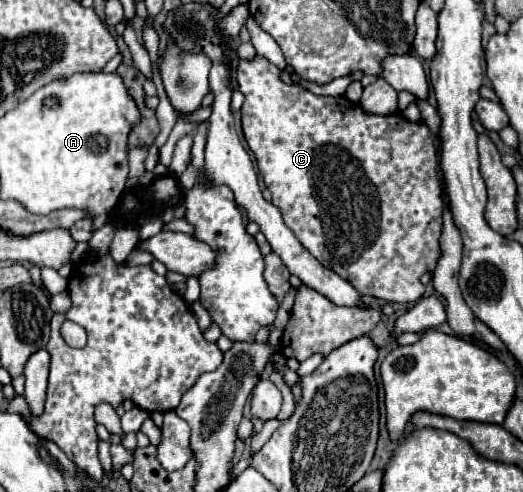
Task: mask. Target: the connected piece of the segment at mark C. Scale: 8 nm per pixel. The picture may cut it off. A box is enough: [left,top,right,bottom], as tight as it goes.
[236,55,442,303]

